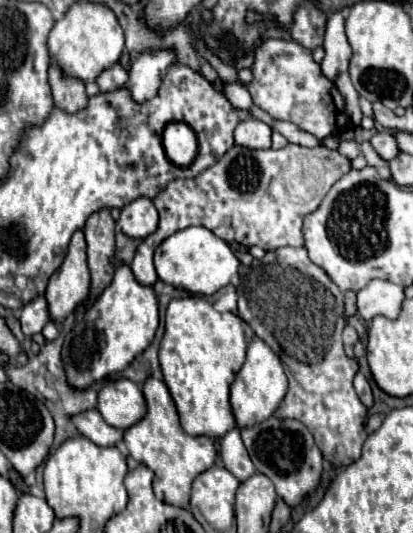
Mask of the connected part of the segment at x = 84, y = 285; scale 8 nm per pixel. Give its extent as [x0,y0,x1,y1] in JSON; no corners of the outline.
[46,231,90,323]

